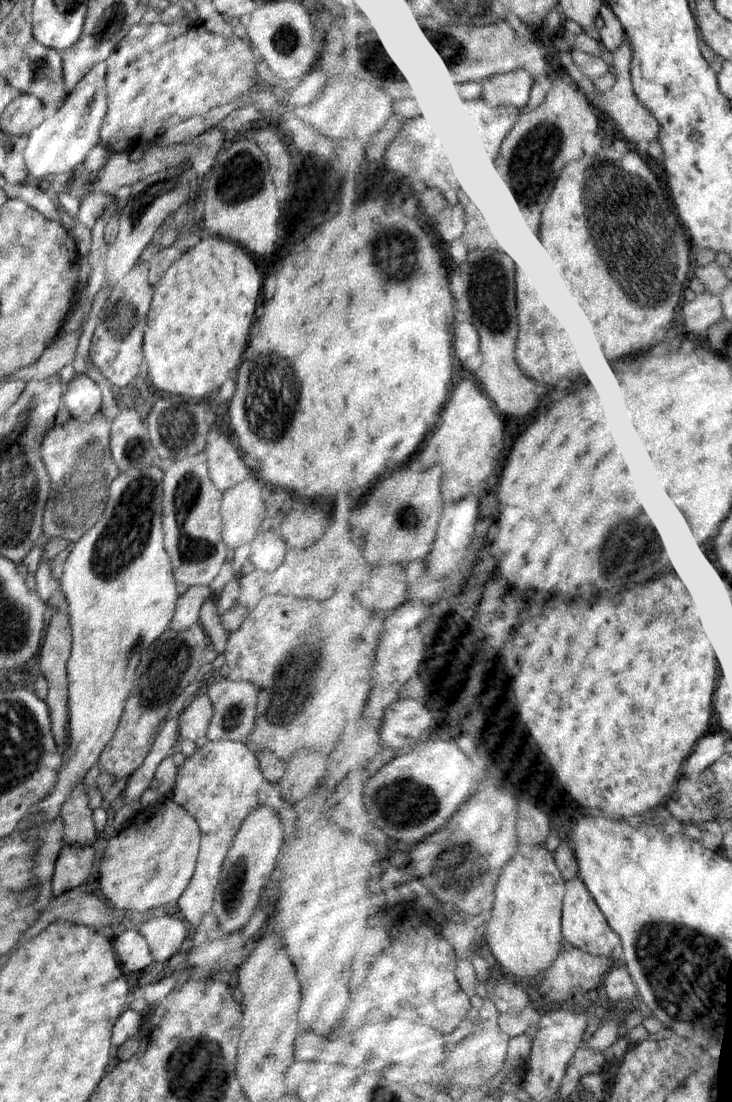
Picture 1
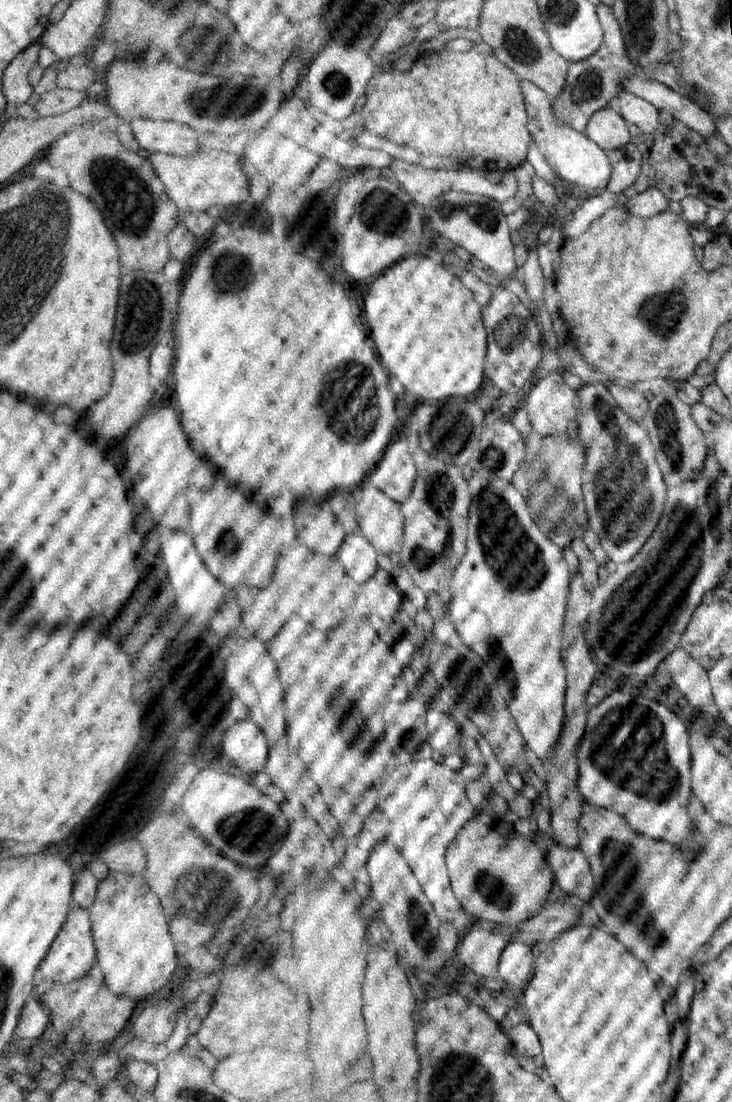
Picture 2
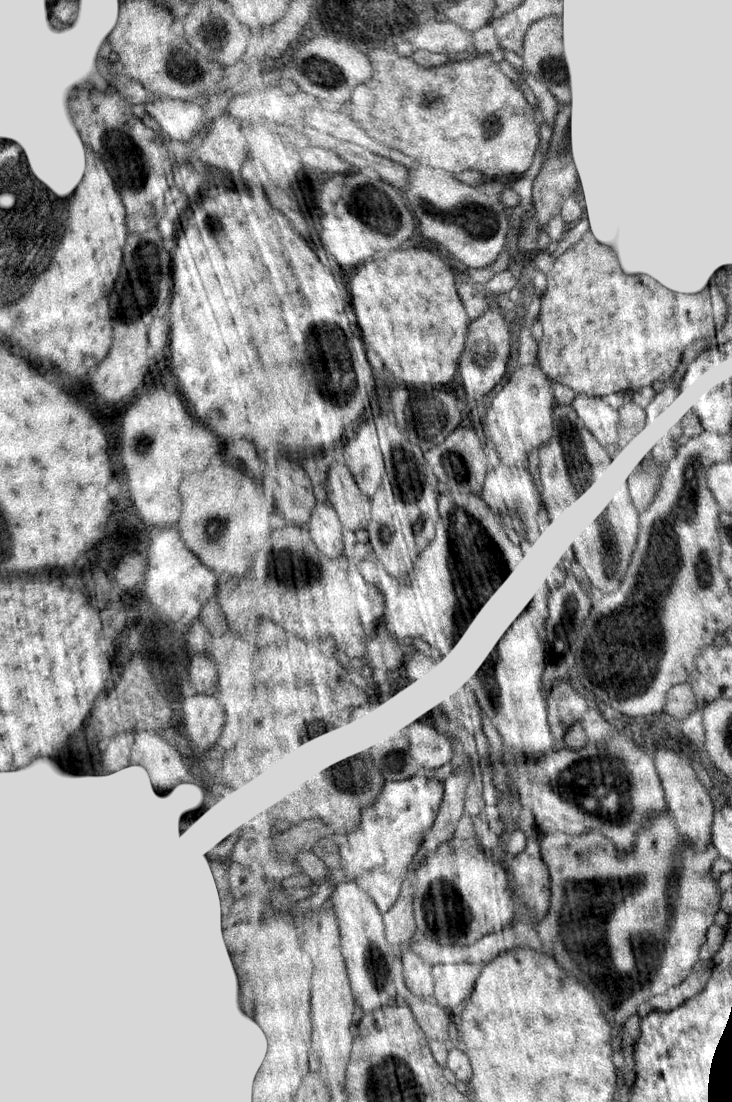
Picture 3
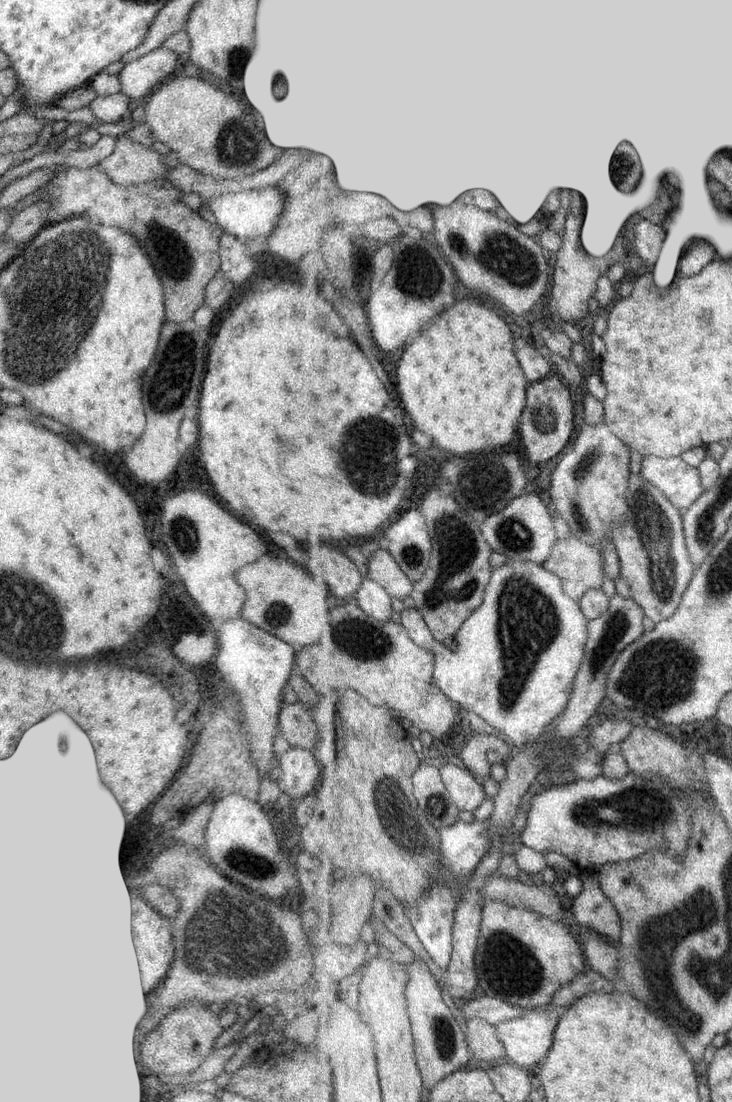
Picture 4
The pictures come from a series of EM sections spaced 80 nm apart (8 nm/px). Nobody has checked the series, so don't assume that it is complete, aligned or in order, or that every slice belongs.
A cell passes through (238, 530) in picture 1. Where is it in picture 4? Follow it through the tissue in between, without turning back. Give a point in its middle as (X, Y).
(384, 569)

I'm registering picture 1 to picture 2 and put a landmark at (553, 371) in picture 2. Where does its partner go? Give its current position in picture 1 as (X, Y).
(80, 366)

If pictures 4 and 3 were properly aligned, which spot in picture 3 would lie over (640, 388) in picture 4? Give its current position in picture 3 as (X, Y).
(575, 327)

